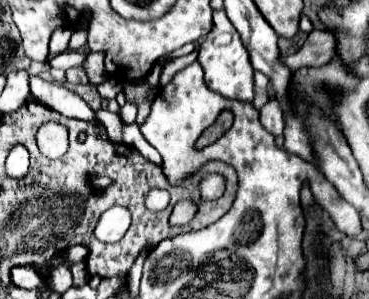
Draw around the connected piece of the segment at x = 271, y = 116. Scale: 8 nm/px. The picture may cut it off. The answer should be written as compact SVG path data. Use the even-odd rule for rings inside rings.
M277 98L269 100L263 108L261 108L261 124L271 130L275 136L281 136L283 134L283 126L285 126L285 120L283 120L283 112L281 112L281 106L277 102Z

